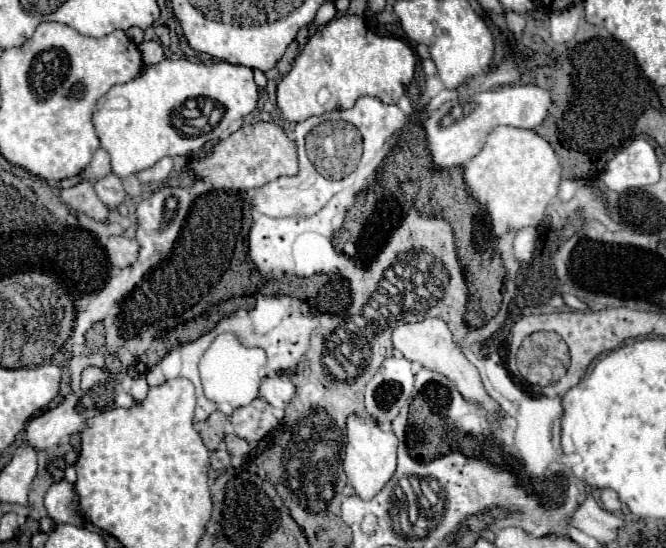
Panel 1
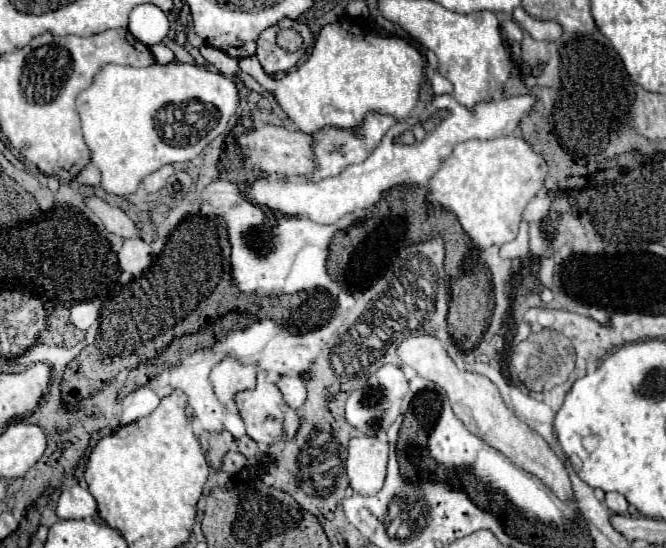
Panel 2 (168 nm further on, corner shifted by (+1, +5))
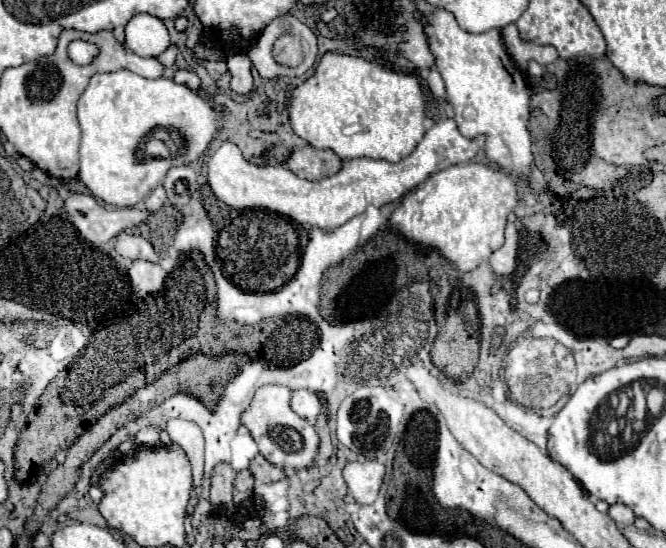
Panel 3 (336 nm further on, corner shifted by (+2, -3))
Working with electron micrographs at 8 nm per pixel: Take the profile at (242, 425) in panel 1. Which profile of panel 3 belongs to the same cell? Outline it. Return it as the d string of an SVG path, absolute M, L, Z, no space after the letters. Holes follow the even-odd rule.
M263 386L257 390L251 406L243 412L241 422L251 430L253 440L259 446L259 452L275 464L277 468L293 468L305 470L315 464L315 456L319 450L319 436L315 426L297 416L291 406L291 390L285 386Z

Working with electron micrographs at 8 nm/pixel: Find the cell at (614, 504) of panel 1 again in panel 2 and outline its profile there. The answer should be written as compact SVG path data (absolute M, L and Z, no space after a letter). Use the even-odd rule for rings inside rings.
M608 492L606 498L604 498L604 502L606 502L606 506L608 506L614 514L624 514L624 512L628 510L626 498L624 498L622 494L618 494L618 492Z

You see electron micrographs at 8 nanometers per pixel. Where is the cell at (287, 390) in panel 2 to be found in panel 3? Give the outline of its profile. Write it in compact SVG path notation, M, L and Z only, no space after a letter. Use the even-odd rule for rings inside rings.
M295 390L293 398L291 398L291 408L295 414L309 420L311 424L315 424L319 414L323 412L319 396L315 392L309 392L309 390Z

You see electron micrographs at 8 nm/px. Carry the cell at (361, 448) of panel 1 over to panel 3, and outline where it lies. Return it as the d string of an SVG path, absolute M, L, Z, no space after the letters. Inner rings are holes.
M377 460L351 462L345 466L343 476L349 486L349 494L359 504L373 504L385 476L385 466L379 464Z

